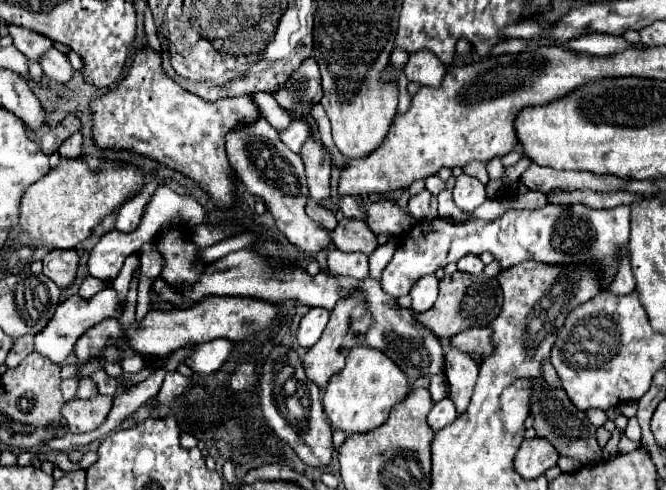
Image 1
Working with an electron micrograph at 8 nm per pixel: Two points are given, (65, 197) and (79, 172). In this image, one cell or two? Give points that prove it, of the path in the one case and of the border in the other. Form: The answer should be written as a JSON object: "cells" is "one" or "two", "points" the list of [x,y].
{"cells":"one","points":[[71,185]]}

